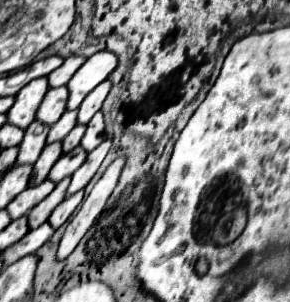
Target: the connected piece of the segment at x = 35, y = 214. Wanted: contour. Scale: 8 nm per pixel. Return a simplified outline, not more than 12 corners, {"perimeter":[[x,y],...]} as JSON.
{"perimeter":[[69,178],[57,182],[47,198],[27,214],[29,228],[47,222],[53,208],[65,198]]}

